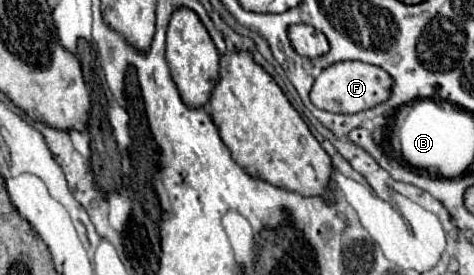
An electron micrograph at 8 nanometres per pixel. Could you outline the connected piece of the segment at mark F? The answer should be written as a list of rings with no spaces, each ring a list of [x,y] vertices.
[[[340,61],[330,65],[316,77],[314,87],[310,91],[310,99],[318,109],[330,113],[358,113],[388,101],[390,87],[392,79],[390,75],[386,75],[386,71],[382,71],[382,67],[374,67],[362,61]]]

